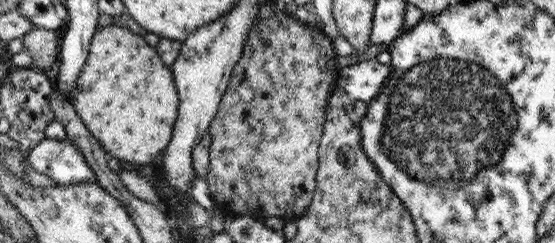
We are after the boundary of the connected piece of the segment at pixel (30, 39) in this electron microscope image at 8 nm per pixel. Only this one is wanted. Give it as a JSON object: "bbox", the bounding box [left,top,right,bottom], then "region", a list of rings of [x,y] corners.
{"bbox":[22,29,61,71],"region":[[[33,29],[22,38],[37,69],[45,71],[59,63],[61,31]]]}

